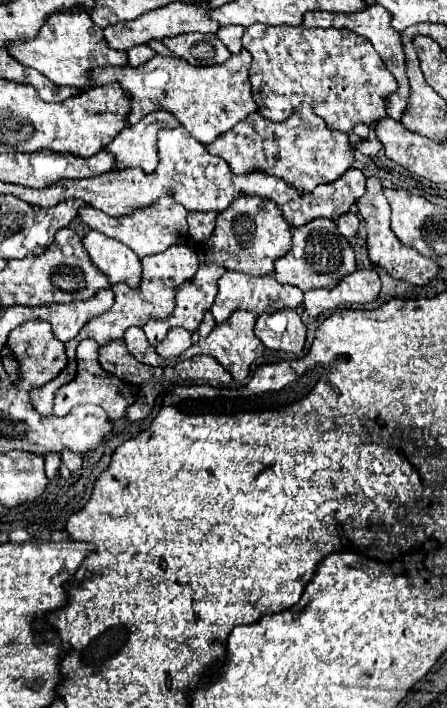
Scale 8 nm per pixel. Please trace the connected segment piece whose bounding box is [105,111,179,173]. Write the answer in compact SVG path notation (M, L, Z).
M155 111L145 115L135 127L123 129L105 147L115 157L115 171L127 167L139 167L143 171L155 171L157 167L157 131L163 127L177 127L179 121L167 111Z

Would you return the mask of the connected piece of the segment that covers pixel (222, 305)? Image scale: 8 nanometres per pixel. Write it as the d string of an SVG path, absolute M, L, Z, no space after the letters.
M227 271L219 279L219 291L217 291L215 303L211 307L211 313L217 323L223 323L235 309L247 309L253 315L259 315L259 313L269 313L269 311L279 311L283 307L291 307L299 301L303 301L303 293L295 285L279 283L273 275L253 277L253 275L245 275L245 273L237 273L237 271Z

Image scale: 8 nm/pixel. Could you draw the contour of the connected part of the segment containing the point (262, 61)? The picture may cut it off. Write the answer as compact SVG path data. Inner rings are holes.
M253 23L243 33L243 49L253 55L251 85L253 97L259 103L259 113L271 121L285 121L303 103L309 103L315 115L323 117L327 127L333 131L349 133L357 123L371 125L385 117L385 95L397 89L395 77L385 67L379 53L367 39L347 29L305 29L305 27L273 27Z

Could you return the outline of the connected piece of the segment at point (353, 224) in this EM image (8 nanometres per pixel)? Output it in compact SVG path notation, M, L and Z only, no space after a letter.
M349 211L337 219L337 229L343 237L353 237L357 233L357 227L359 227L359 217L353 211Z

